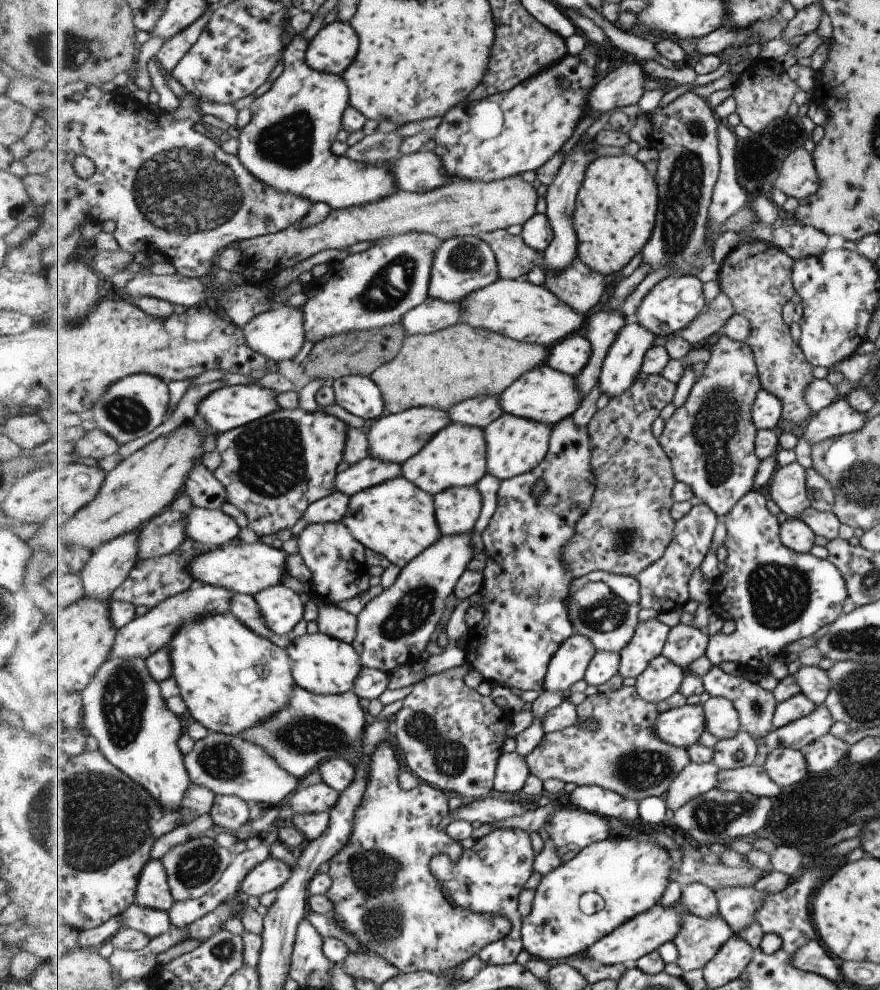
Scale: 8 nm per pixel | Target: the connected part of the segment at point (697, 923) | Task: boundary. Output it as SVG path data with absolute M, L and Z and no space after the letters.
M686 912L684 927L673 941L679 952L677 964L684 973L704 970L733 935L733 929L722 916L704 919Z

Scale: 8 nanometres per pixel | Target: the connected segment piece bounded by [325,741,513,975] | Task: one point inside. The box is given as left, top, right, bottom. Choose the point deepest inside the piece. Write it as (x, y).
(385, 894)

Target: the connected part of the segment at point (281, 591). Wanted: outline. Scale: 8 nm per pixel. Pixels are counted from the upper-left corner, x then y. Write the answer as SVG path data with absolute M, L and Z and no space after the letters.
M287 586L268 588L255 598L263 618L275 634L291 635L291 630L304 620L306 599Z

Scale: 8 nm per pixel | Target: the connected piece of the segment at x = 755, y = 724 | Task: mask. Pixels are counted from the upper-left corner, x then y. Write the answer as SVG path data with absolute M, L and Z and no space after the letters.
M719 666L711 668L707 674L702 676L702 679L705 690L711 697L725 697L733 702L739 711L743 731L747 731L754 739L765 738L768 735L767 732L771 730L771 726L774 726L774 714L776 706L778 706L775 696L771 692L761 688L758 682L749 682L745 678L727 674Z

